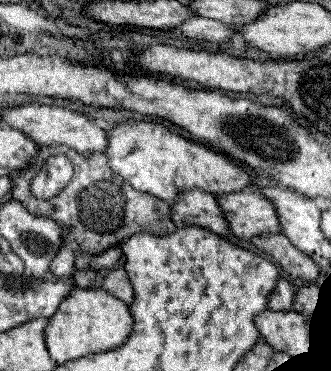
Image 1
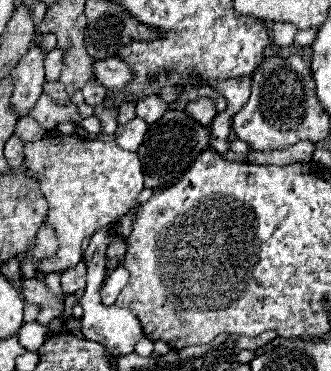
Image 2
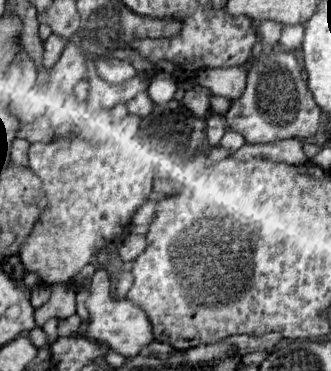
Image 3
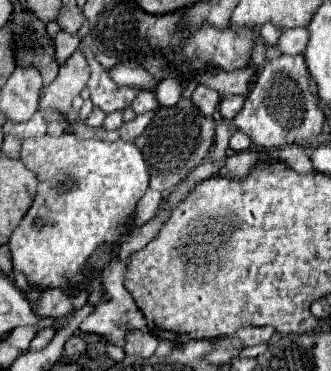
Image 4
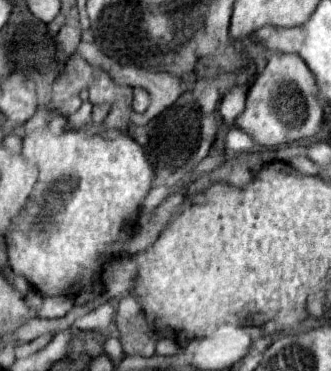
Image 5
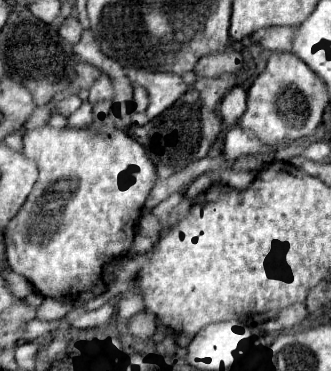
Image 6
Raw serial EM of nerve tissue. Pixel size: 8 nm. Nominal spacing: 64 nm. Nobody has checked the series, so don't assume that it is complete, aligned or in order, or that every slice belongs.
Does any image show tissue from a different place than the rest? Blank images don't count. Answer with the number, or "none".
1

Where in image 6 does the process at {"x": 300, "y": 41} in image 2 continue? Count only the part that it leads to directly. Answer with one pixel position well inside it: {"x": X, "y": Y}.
{"x": 278, "y": 39}

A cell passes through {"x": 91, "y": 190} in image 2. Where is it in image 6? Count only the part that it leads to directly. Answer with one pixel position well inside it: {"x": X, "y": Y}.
{"x": 83, "y": 213}

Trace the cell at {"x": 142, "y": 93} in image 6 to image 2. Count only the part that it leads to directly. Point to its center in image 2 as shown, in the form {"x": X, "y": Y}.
{"x": 150, "y": 110}

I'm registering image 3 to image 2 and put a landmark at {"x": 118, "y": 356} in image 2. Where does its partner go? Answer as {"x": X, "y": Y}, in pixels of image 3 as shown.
{"x": 125, "y": 359}

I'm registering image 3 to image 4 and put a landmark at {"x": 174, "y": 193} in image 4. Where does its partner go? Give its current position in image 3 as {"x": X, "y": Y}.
{"x": 182, "y": 194}

